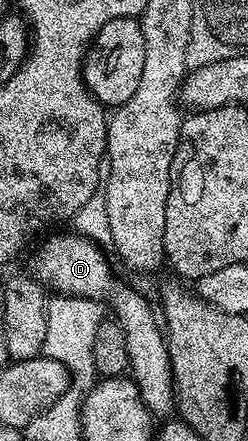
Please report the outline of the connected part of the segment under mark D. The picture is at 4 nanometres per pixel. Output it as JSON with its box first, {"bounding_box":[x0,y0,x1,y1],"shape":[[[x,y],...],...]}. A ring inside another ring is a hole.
{"bounding_box":[31,233,177,416],"shape":[[[79,233],[51,235],[49,234],[35,248],[37,251],[32,259],[31,274],[39,279],[45,288],[52,290],[53,287],[53,292],[77,295],[79,299],[103,301],[110,311],[112,306],[112,311],[116,314],[113,315],[115,322],[119,323],[120,328],[126,333],[128,371],[142,401],[153,416],[168,415],[171,411],[173,414],[177,410],[176,387],[172,383],[172,362],[168,352],[168,340],[162,330],[157,312],[156,315],[152,312],[151,305],[134,288],[127,287],[126,284],[116,280],[116,275],[112,272],[103,249],[96,244],[99,242]]]}

